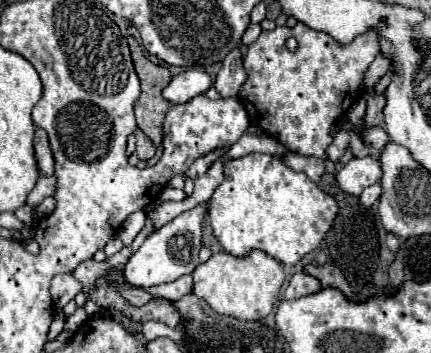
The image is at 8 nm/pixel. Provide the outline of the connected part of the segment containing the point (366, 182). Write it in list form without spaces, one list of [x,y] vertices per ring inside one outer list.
[[[366,156],[366,158],[352,158],[348,164],[344,164],[336,174],[336,182],[340,190],[344,190],[346,194],[360,196],[360,192],[376,184],[380,176],[382,176],[380,162],[372,156]]]

